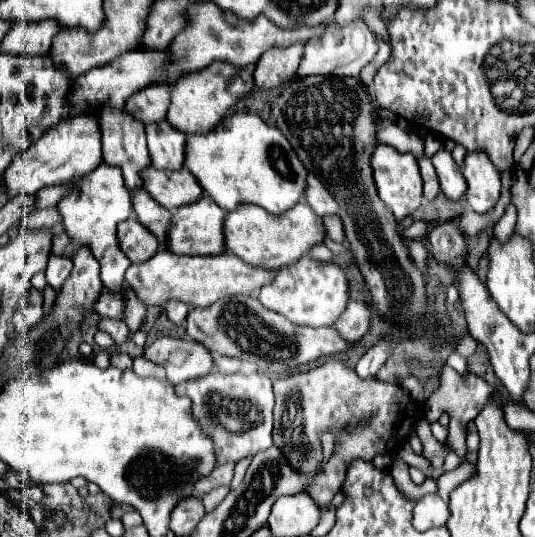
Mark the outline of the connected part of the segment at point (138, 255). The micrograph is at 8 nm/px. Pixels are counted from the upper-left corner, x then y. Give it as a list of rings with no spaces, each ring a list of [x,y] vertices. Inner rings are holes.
[[[135,217],[119,223],[119,243],[131,263],[143,263],[159,251],[159,241]]]

